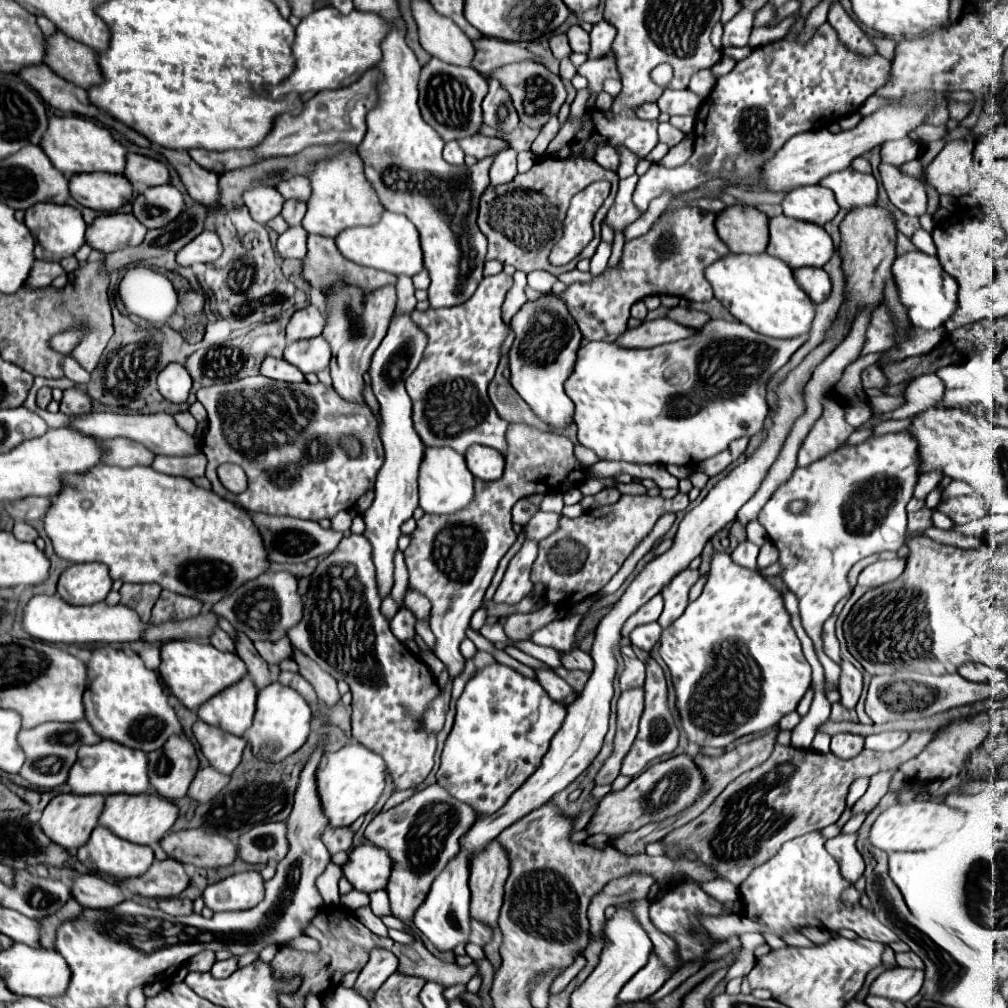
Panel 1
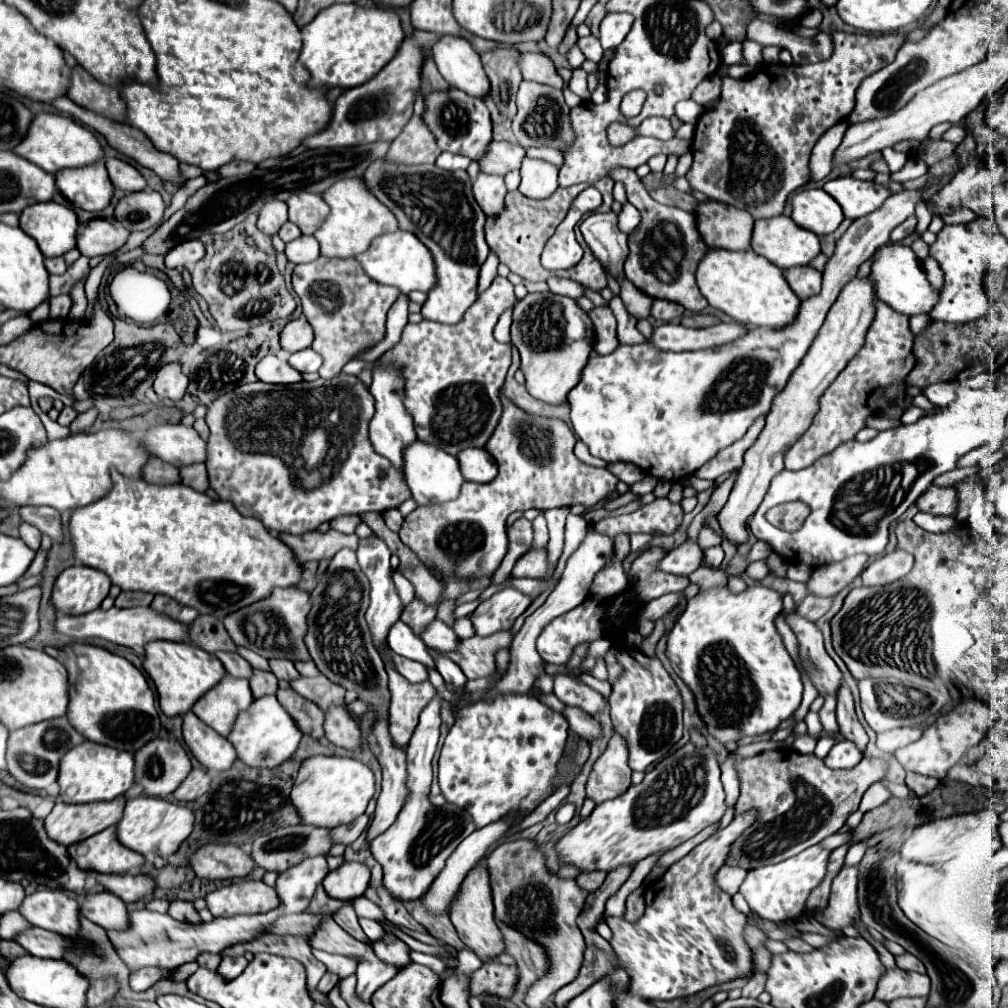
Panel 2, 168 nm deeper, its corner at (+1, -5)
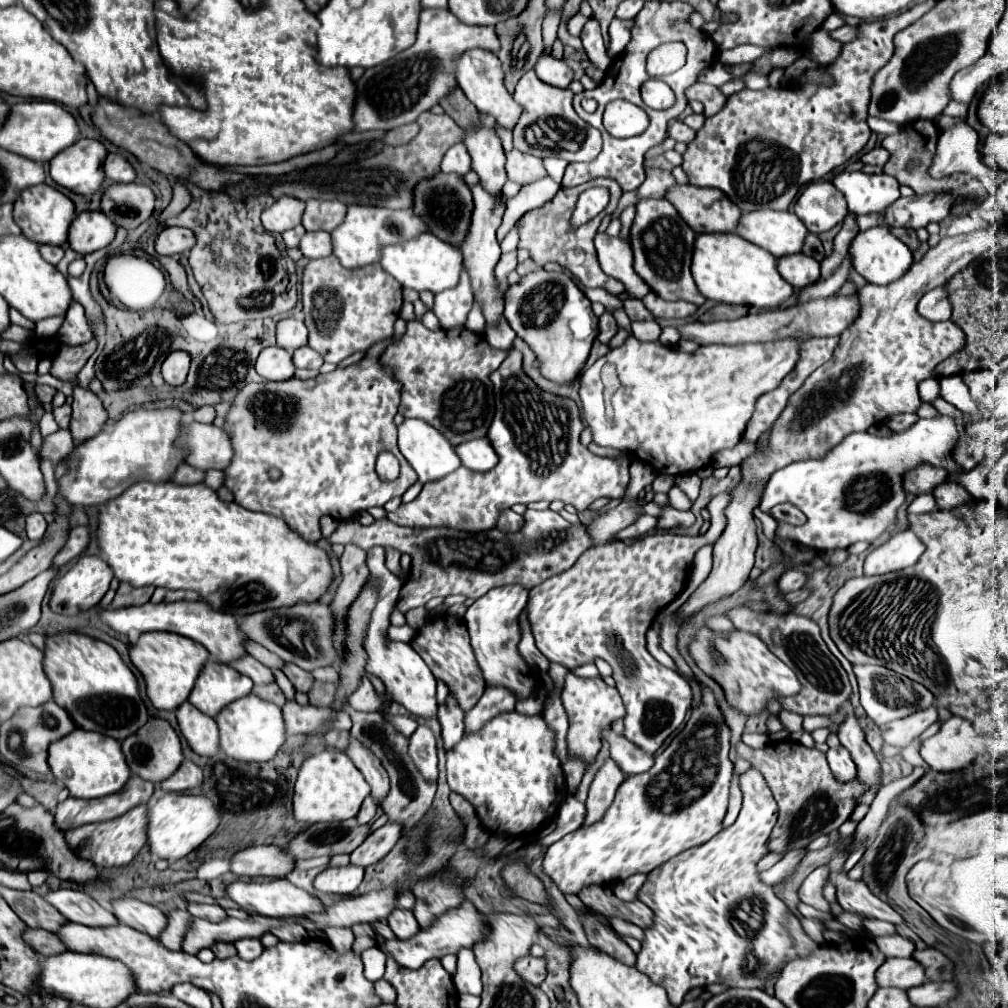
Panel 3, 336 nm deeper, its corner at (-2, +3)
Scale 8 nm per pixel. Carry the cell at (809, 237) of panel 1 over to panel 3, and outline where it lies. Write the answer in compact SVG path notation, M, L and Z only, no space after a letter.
M752 211L744 213L736 229L746 241L764 247L774 257L800 253L808 237L806 225L792 211Z

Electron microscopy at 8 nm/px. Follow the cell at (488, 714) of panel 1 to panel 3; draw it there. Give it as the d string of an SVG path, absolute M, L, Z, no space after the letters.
M500 713L446 751L448 785L472 803L482 827L490 833L522 835L540 831L556 817L566 797L566 781L554 749L556 731L542 715Z

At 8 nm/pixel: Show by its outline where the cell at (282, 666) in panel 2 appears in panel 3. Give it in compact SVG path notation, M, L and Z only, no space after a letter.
M284 663L284 669L282 669L282 671L286 673L286 677L292 681L292 685L294 685L298 691L308 693L308 689L310 689L310 685L312 685L312 681L314 681L314 677L312 677L308 671L300 669L298 665L288 665L288 663Z

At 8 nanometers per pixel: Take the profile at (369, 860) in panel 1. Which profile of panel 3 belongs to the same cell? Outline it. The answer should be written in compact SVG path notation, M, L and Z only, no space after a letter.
M358 865L346 867L326 867L316 879L314 887L322 893L338 893L338 895L352 895L356 893L358 885L362 883L364 869Z

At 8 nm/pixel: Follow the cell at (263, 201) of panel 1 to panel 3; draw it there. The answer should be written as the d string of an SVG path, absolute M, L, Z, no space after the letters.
M280 197L262 213L262 225L268 231L284 233L300 223L304 211L304 201L296 201L294 197Z

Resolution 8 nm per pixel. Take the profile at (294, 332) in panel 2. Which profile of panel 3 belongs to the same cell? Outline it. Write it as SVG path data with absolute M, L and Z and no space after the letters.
M286 317L286 319L278 321L276 339L278 339L280 347L284 347L286 351L294 351L308 343L308 329L302 319Z

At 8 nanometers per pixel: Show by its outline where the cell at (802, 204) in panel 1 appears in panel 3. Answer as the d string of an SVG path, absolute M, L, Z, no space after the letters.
M814 181L804 187L794 205L794 213L810 233L818 235L840 223L848 215L848 209L844 195L832 181Z

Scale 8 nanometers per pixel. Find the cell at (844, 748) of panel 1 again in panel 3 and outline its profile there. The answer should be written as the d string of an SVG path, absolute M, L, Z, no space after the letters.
M844 747L828 749L826 757L828 757L828 765L838 781L852 781L856 777L856 765L852 765L852 757Z

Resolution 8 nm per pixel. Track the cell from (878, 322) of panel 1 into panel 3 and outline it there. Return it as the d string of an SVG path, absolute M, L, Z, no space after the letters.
M980 231L944 237L896 283L884 287L866 283L858 291L858 317L840 335L832 359L820 365L790 397L770 431L768 455L764 459L758 453L750 455L740 465L742 475L762 481L762 477L770 477L784 465L826 455L848 433L866 431L896 413L916 413L922 403L918 383L928 379L940 361L964 345L964 333L952 321L928 321L916 311L916 305L928 289L946 283L958 269L964 269L972 259L992 247L992 237Z

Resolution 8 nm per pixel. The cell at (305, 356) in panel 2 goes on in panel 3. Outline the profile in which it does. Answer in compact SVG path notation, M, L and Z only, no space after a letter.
M308 345L294 351L294 365L298 369L320 369L322 363L324 363L322 357L314 349L310 349Z

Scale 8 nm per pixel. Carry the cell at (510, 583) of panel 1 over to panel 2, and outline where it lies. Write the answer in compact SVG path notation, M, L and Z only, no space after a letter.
M503 589L501 593L493 595L491 599L483 601L473 613L471 623L475 635L489 637L493 633L511 629L515 619L531 605L531 599L517 589Z

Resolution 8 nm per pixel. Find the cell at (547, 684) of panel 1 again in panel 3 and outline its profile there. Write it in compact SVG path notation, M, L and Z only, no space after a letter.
M612 727L602 731L602 739L606 739L610 743L610 755L612 759L620 765L620 769L626 775L636 775L636 773L644 773L652 767L654 757L644 753L642 749L638 749L636 745L632 745L626 737L616 735L612 731Z

